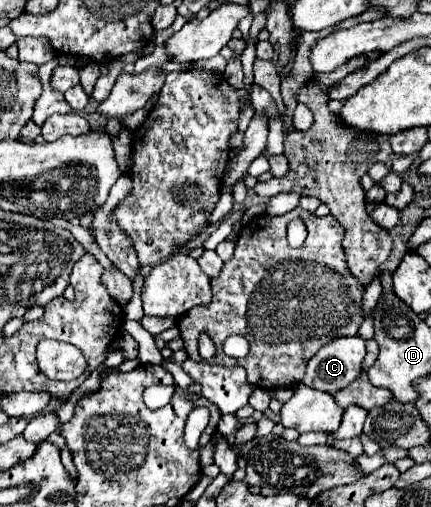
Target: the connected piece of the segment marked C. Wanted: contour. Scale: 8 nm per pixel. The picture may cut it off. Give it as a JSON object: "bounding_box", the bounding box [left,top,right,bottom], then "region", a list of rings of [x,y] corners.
{"bounding_box":[302,336,366,394],"region":[[[360,336],[332,340],[308,362],[302,382],[310,388],[334,394],[362,372],[364,356],[366,342]]]}

